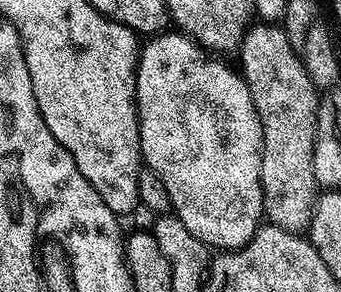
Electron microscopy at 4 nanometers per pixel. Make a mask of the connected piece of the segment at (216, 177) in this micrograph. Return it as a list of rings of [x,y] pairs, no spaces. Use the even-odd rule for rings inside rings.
[[[160,32],[154,36],[148,37],[142,43],[139,51],[139,60],[135,68],[135,108],[139,116],[139,152],[142,161],[145,163],[146,169],[152,170],[161,180],[161,184],[165,184],[165,189],[169,192],[169,200],[171,201],[171,208],[176,218],[181,220],[181,224],[185,224],[185,228],[189,228],[189,232],[193,232],[193,236],[197,236],[197,240],[201,240],[209,248],[214,248],[219,252],[226,252],[228,250],[238,250],[255,234],[259,229],[261,223],[264,221],[265,215],[263,213],[263,185],[261,184],[261,160],[263,159],[263,129],[261,128],[261,120],[257,116],[257,108],[253,104],[253,96],[247,87],[247,79],[243,77],[238,69],[230,70],[225,63],[222,62],[222,57],[216,56],[214,53],[203,49],[199,43],[187,37],[182,32]]]

